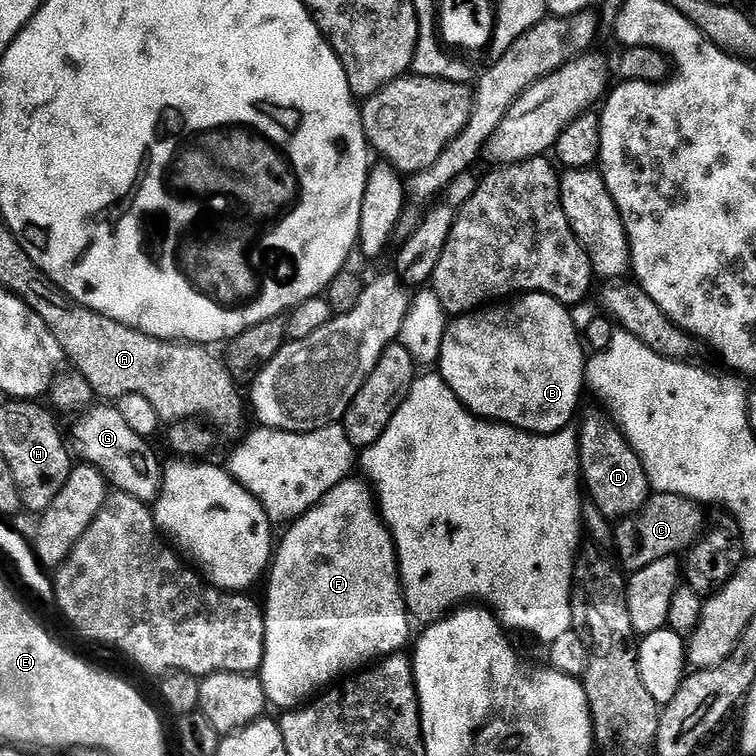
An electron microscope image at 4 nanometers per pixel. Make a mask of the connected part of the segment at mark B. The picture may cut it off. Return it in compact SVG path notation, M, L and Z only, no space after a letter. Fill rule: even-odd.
M530 292L517 295L507 302L496 302L491 306L476 309L474 312L465 312L463 316L455 317L449 323L446 334L442 338L442 350L438 361L438 375L445 380L454 390L454 394L464 403L469 412L480 416L483 420L495 420L497 424L509 424L512 428L520 428L524 432L533 434L547 434L560 432L563 428L573 423L572 415L580 404L580 395L586 392L586 353L585 345L582 343L581 333L576 333L576 324L565 305L557 302L553 296L547 296L541 292Z

